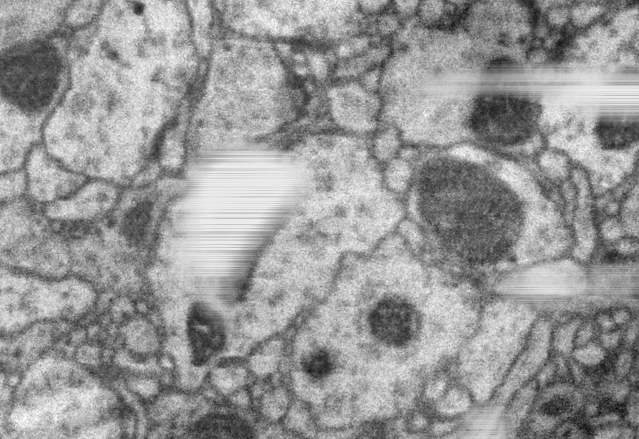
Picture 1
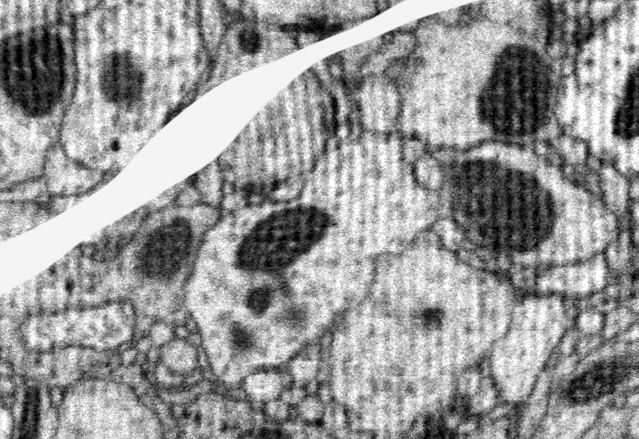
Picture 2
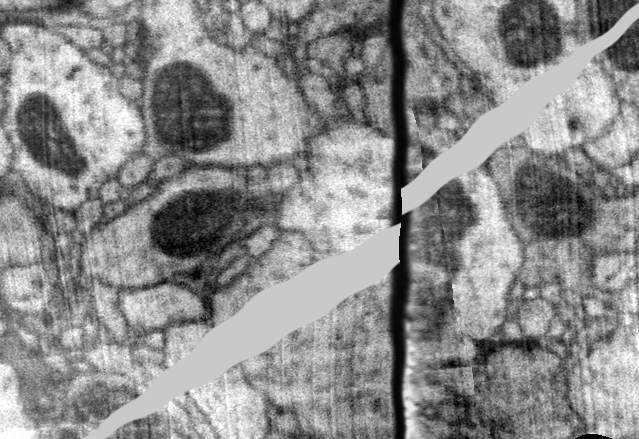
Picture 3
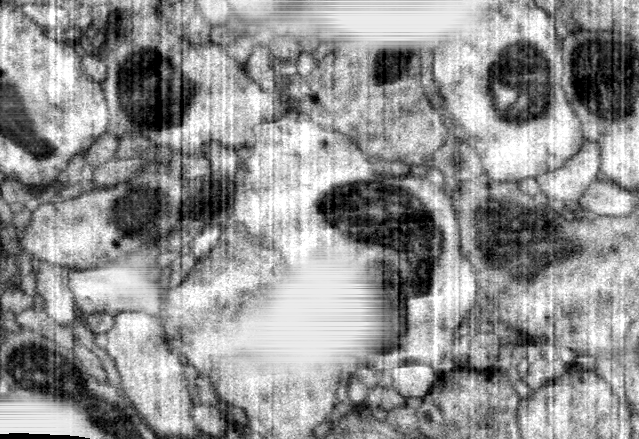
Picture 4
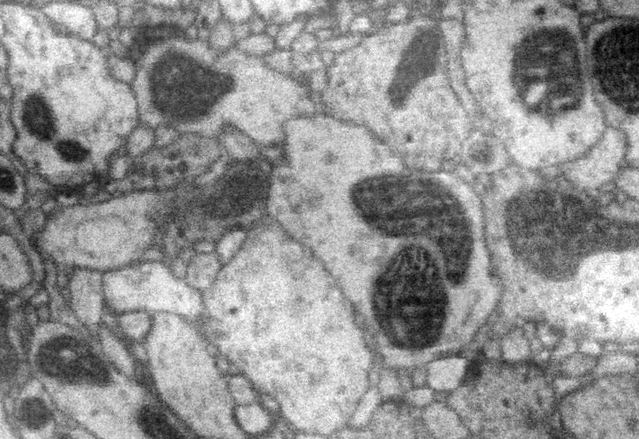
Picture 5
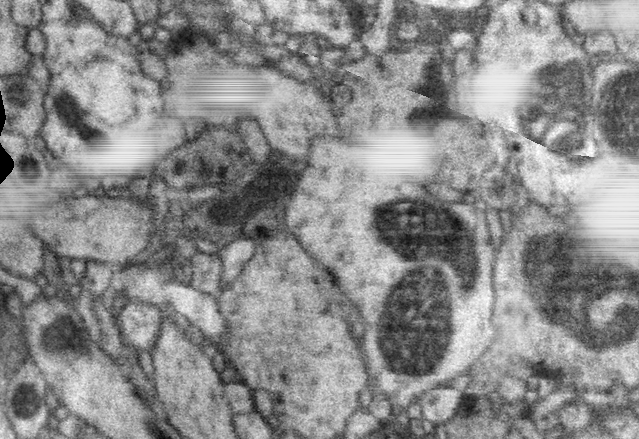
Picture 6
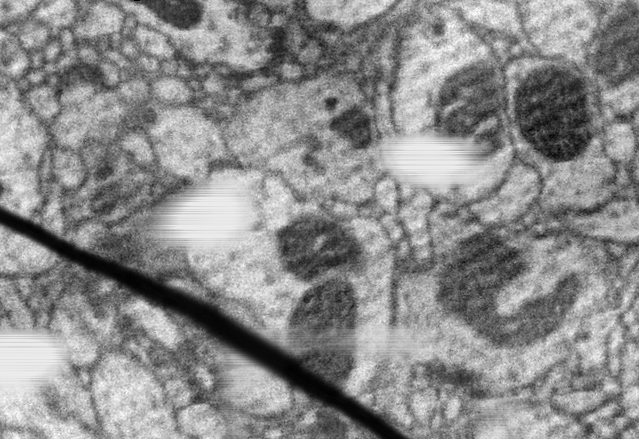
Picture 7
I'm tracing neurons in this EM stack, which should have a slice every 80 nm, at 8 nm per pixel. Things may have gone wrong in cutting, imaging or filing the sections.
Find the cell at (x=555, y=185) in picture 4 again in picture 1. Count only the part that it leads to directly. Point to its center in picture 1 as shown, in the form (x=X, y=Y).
(x=45, y=181)

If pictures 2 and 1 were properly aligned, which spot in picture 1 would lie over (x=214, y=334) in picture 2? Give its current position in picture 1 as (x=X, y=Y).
(x=180, y=322)

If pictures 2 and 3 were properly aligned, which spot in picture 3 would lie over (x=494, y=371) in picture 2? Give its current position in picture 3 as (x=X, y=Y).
(x=262, y=417)

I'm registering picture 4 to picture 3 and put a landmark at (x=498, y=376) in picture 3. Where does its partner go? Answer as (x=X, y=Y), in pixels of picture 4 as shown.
(x=449, y=406)

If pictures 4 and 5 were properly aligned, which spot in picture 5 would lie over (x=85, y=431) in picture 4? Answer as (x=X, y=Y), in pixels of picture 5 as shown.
(x=121, y=432)

